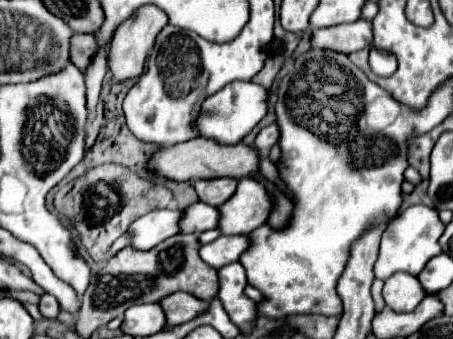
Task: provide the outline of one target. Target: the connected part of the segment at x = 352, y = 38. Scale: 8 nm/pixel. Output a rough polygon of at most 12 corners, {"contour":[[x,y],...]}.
{"contour":[[371,22],[313,30],[311,48],[351,54],[369,46]]}

